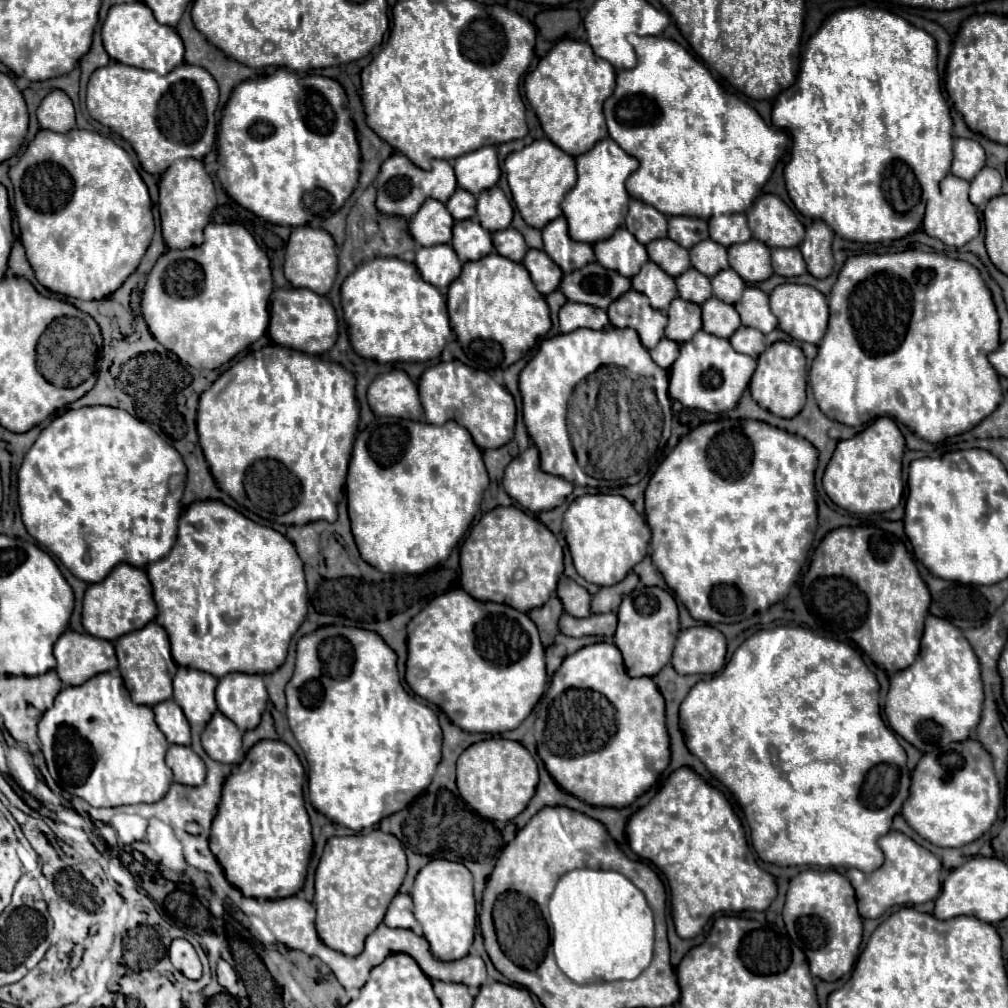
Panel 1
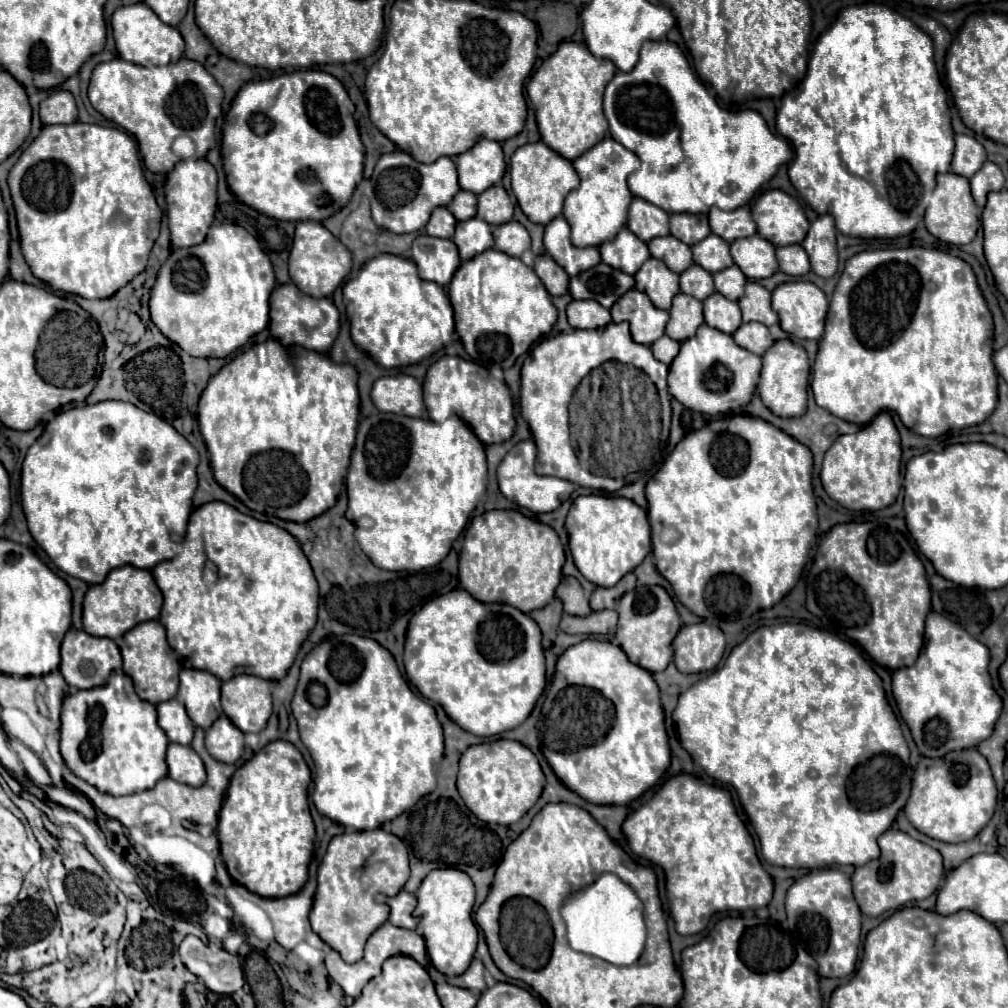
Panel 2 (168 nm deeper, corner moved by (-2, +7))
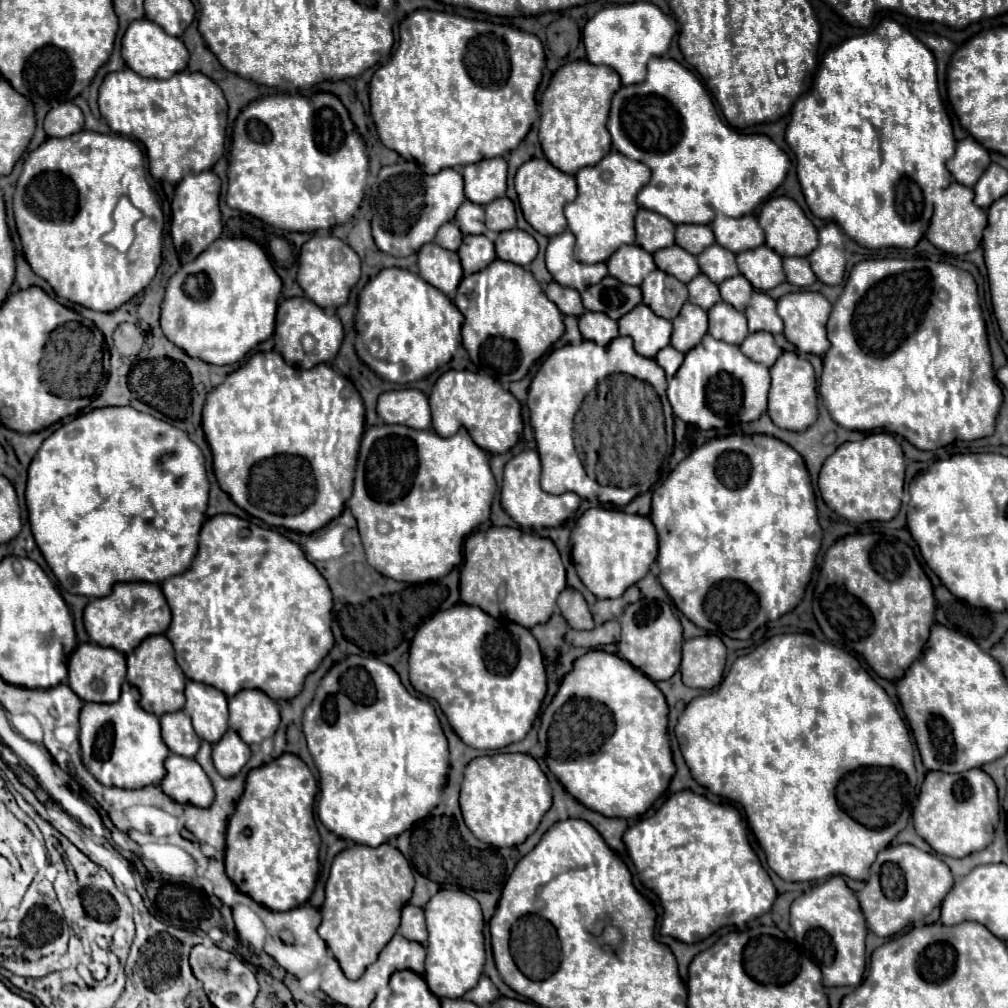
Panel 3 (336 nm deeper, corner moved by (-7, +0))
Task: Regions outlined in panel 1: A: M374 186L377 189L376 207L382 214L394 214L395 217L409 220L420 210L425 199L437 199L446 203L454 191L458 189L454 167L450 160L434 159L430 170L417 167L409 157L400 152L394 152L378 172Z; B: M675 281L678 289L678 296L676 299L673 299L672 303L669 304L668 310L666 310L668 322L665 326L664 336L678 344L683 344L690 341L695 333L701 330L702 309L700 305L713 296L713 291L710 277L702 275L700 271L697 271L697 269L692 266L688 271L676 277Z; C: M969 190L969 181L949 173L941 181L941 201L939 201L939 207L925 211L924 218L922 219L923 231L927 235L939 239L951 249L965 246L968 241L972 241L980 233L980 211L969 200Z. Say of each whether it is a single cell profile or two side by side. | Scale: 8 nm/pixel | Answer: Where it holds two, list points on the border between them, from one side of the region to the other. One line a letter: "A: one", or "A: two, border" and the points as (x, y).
A: one
B: two, border (677, 296), (690, 302), (696, 302), (699, 305)
C: one

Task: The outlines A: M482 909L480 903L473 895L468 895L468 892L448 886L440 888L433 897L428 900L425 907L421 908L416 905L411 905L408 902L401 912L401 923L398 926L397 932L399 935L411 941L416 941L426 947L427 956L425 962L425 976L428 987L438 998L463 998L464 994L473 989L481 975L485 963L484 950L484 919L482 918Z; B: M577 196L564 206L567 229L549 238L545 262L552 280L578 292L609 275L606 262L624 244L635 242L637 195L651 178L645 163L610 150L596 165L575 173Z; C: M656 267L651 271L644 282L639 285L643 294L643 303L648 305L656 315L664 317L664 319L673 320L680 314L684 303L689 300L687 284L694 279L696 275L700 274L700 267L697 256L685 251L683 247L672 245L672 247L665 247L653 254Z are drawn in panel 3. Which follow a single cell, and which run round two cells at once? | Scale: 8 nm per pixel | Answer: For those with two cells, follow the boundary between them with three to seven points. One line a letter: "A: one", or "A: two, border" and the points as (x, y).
A: two, border (423, 908), (425, 927), (428, 933), (426, 946)
B: two, border (567, 229), (574, 236), (573, 255), (577, 259), (581, 262), (589, 263), (604, 262)
C: two, border (657, 269), (668, 272), (686, 284)

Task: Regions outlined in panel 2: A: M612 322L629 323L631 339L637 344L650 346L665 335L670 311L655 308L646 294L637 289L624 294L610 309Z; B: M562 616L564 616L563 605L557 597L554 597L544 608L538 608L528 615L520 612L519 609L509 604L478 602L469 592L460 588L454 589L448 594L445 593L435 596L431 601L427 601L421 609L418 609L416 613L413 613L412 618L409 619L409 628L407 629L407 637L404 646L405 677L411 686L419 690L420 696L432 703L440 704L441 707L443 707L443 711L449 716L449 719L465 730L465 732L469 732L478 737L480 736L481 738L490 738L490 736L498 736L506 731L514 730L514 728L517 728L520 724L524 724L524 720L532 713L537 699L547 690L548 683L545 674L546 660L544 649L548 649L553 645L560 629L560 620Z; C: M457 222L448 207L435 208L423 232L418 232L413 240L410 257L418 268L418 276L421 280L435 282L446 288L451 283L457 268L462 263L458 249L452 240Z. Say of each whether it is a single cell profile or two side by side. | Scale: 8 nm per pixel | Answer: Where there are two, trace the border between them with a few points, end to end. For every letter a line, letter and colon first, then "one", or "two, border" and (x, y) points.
A: one
B: two, border (528, 616), (537, 624), (541, 632), (541, 645), (544, 648)
C: two, border (423, 232), (428, 235), (451, 239)

